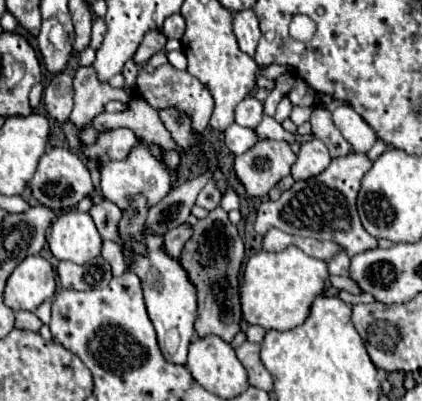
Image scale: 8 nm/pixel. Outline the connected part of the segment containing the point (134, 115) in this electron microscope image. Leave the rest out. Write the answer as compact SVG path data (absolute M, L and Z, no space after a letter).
M132 99L130 109L124 113L100 113L100 115L96 115L96 119L92 119L90 127L96 133L104 133L104 131L110 131L116 127L128 127L138 135L138 139L148 139L152 143L162 145L164 149L174 149L180 155L184 155L184 151L180 151L180 147L176 147L176 141L166 131L158 111L152 109L144 99Z

